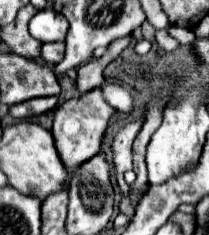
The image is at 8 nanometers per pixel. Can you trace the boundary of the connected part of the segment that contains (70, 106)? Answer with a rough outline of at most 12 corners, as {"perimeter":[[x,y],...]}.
{"perimeter":[[100,90],[56,108],[52,134],[76,170],[100,152],[116,110]]}

